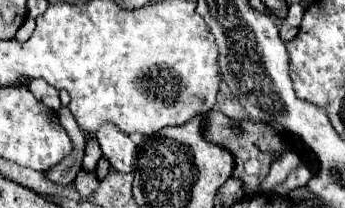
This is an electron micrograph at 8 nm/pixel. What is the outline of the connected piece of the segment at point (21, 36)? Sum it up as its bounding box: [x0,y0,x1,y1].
[16,17,34,43]

